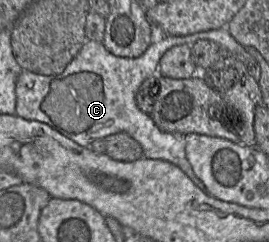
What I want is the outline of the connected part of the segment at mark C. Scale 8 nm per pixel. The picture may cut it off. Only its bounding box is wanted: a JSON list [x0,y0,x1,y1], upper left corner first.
[16,25,251,190]

